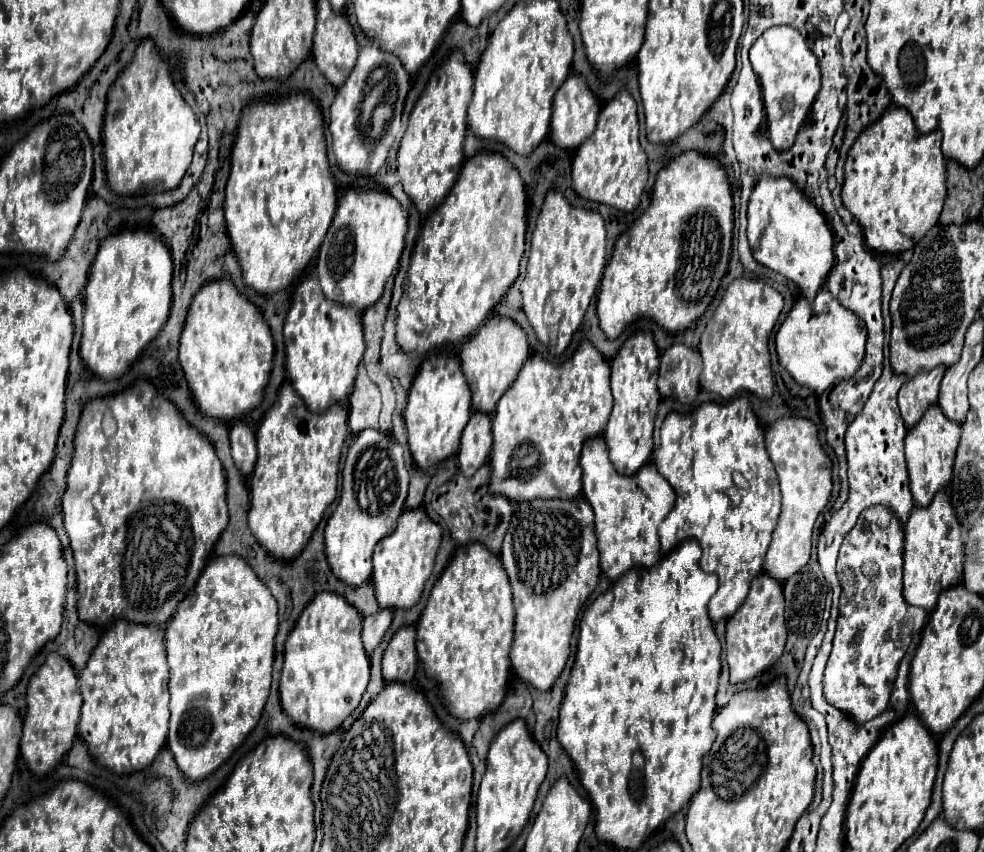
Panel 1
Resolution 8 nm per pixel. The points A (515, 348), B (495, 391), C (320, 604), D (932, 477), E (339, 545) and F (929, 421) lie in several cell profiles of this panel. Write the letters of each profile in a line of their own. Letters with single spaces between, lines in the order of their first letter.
A B
C
D F
E

